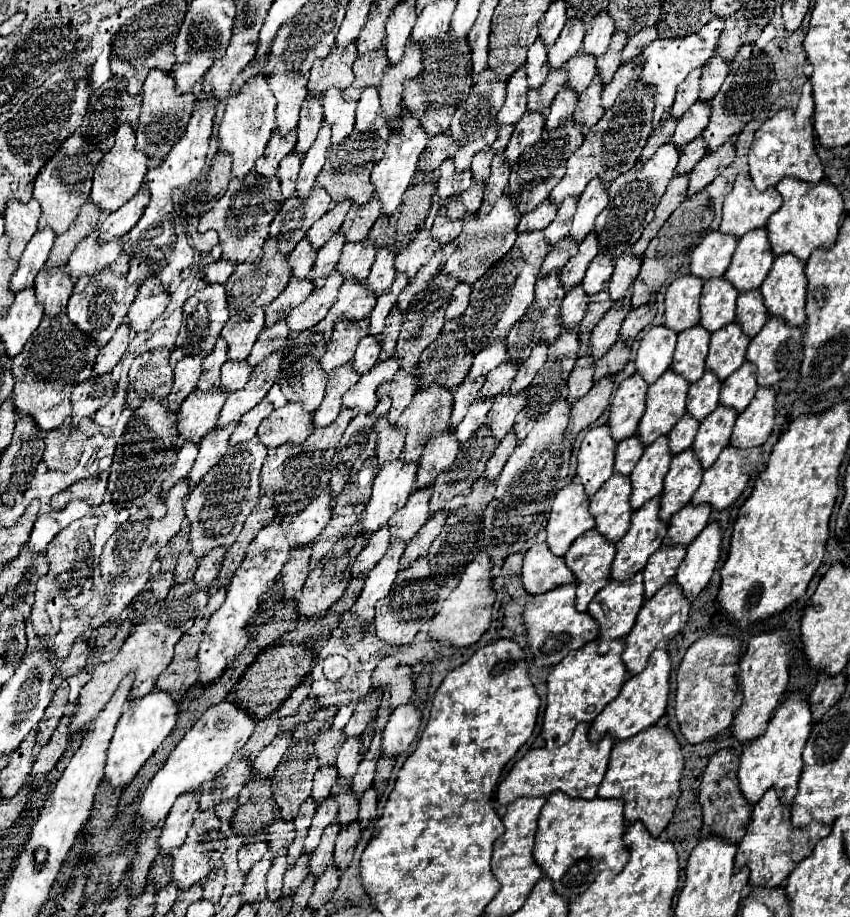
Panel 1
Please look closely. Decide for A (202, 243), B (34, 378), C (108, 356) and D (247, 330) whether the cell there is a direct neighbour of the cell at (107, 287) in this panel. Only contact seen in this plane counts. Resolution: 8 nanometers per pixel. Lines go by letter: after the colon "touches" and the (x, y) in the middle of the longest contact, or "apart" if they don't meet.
A: apart
B: touches (82, 329)
C: touches (113, 335)
D: apart

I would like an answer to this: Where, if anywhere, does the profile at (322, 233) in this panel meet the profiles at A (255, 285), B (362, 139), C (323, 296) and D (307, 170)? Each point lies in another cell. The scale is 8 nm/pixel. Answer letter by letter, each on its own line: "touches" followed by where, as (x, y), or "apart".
A: apart
B: touches (343, 200)
C: apart
D: apart

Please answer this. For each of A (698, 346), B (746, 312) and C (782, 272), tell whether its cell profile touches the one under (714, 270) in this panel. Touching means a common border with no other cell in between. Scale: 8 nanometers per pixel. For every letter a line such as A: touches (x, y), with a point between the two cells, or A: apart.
A: apart
B: apart
C: apart

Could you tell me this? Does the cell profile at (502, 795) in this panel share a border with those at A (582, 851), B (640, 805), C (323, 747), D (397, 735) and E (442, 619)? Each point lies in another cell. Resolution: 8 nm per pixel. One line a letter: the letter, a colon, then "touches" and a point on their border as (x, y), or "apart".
A: touches (570, 798)
B: touches (606, 769)
C: apart
D: apart
E: apart

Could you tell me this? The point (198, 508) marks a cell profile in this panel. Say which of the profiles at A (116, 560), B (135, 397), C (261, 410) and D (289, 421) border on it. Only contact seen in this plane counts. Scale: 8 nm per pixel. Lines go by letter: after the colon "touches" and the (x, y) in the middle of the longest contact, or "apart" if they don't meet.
A: touches (185, 501)
B: apart
C: touches (242, 442)
D: touches (261, 441)

